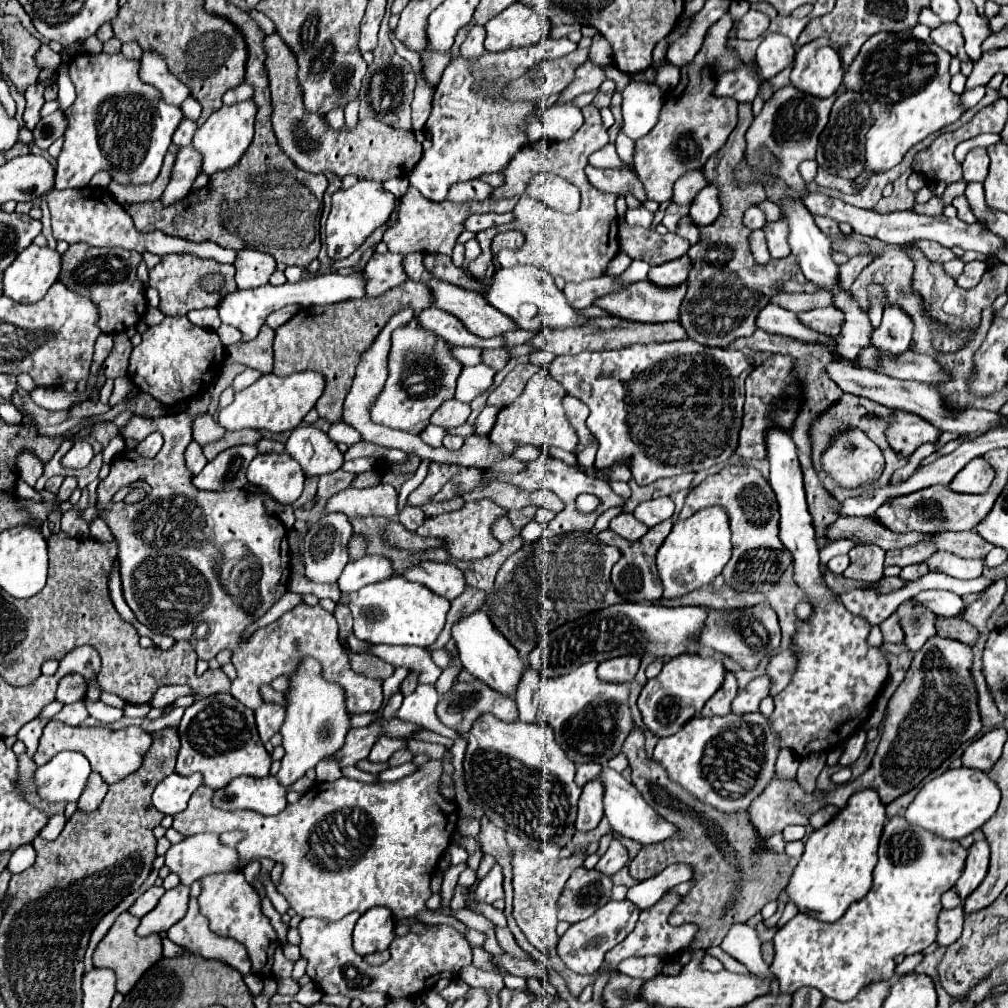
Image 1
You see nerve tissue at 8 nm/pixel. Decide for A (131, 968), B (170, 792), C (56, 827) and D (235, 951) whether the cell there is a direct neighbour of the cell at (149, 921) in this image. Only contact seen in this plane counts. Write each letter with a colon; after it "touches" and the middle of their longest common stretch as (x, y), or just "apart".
A: touches (144, 935)
B: apart
C: apart
D: touches (182, 916)

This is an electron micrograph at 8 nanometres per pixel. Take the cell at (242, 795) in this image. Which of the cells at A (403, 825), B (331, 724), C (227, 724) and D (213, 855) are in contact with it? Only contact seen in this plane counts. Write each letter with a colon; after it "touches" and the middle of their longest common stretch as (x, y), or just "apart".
A: touches (243, 809)
B: touches (279, 783)
C: touches (240, 776)
D: apart

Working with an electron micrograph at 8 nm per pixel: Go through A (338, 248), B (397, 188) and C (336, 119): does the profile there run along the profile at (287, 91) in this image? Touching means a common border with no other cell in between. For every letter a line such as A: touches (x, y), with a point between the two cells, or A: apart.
A: touches (370, 179)
B: touches (393, 177)
C: touches (332, 128)

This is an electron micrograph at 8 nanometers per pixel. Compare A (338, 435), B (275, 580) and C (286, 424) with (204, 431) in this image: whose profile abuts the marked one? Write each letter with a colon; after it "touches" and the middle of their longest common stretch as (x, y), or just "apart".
A: apart
B: touches (194, 422)
C: touches (221, 425)

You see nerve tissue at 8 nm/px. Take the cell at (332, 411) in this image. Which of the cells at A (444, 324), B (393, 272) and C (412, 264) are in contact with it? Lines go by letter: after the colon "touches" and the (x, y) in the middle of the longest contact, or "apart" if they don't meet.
A: touches (423, 309)
B: touches (386, 290)
C: touches (414, 280)

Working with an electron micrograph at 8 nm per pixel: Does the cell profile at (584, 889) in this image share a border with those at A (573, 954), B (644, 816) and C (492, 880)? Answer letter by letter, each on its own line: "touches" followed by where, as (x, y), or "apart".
A: touches (592, 914)
B: apart
C: apart

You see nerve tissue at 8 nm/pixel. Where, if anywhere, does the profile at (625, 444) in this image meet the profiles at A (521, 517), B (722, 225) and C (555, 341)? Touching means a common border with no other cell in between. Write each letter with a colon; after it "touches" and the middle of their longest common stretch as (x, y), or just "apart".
A: apart
B: touches (705, 345)
C: touches (597, 351)

